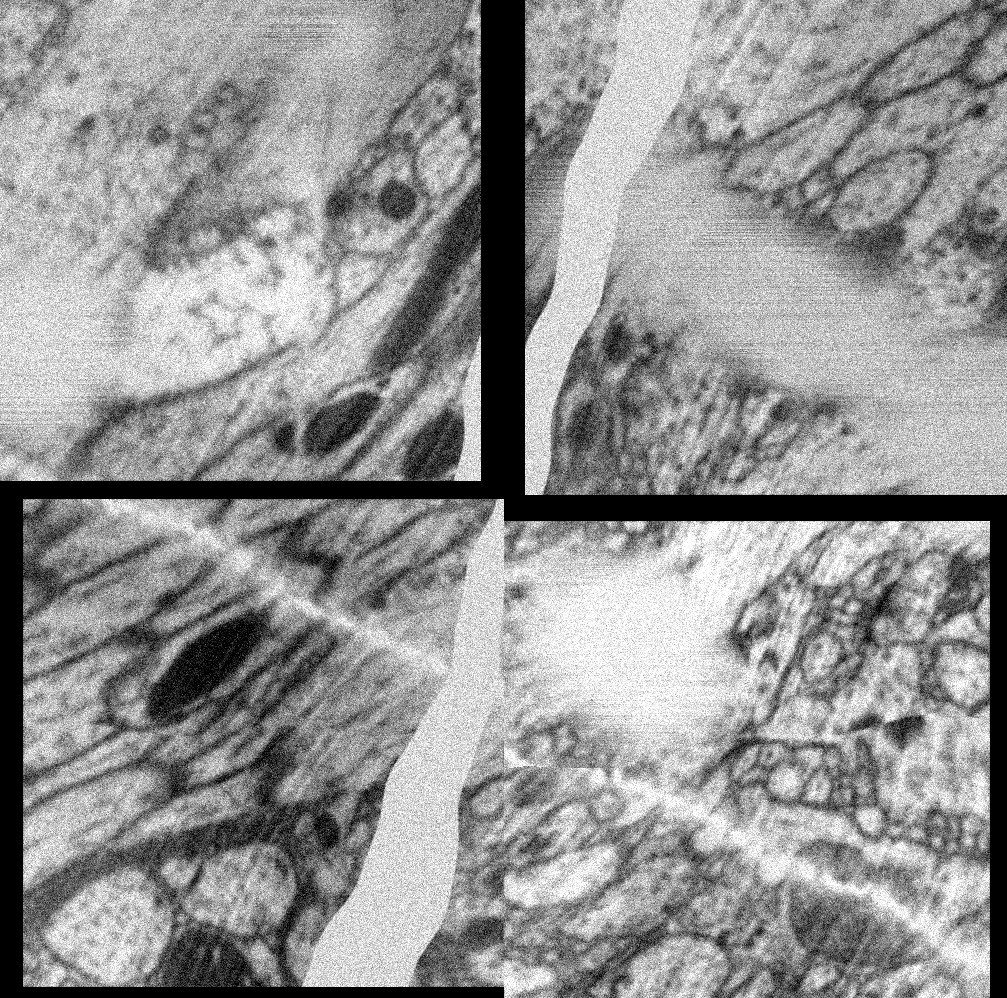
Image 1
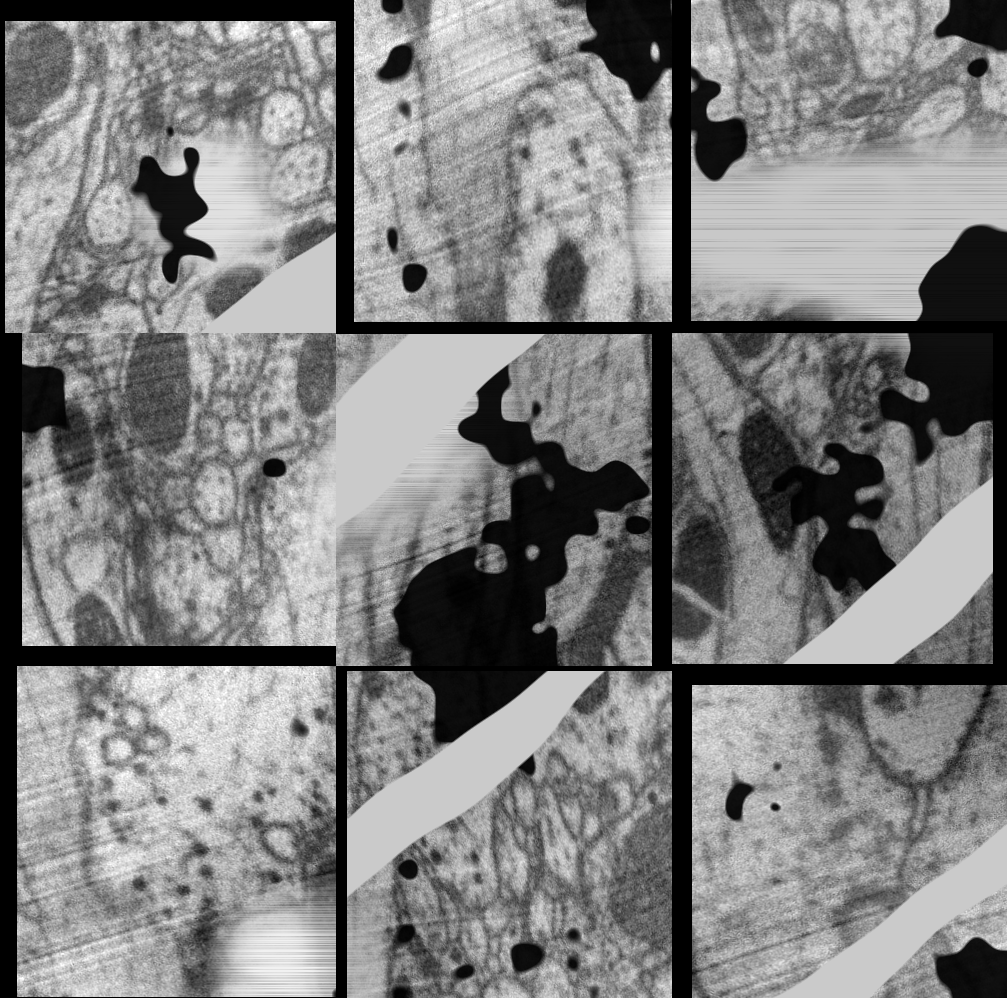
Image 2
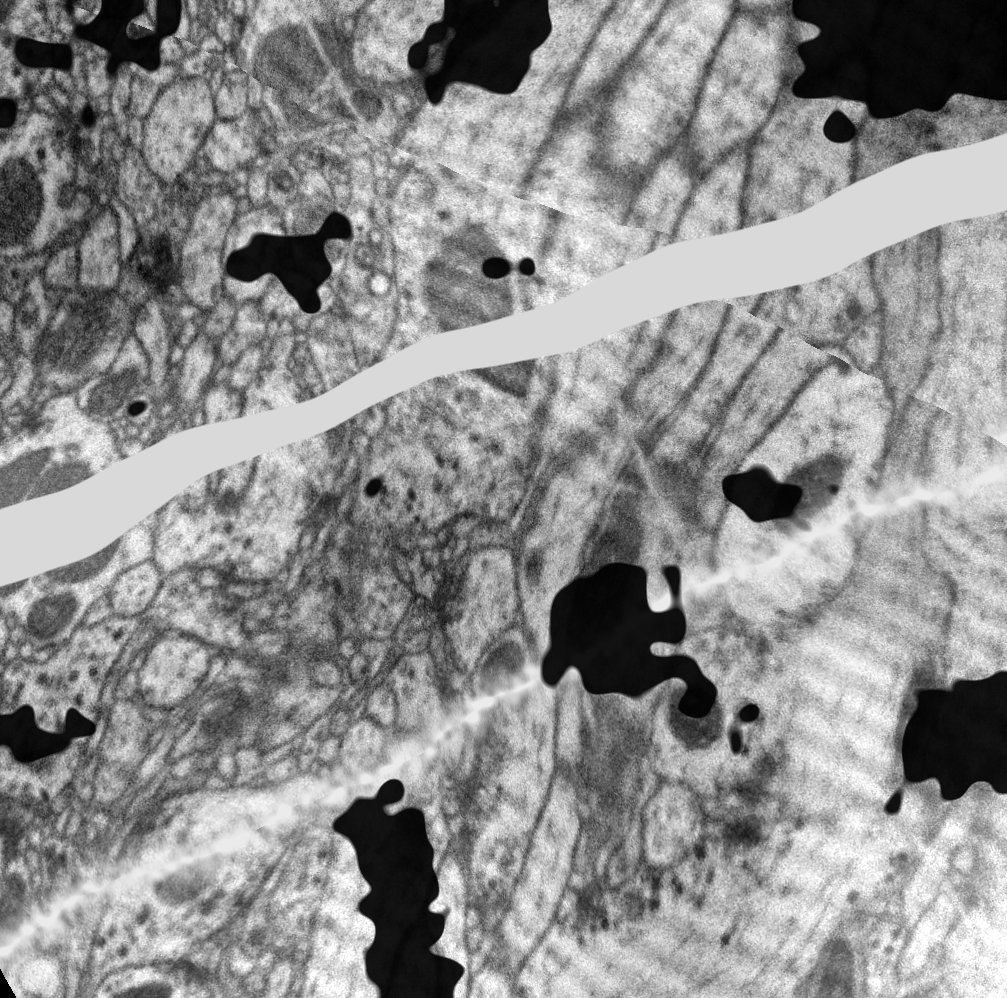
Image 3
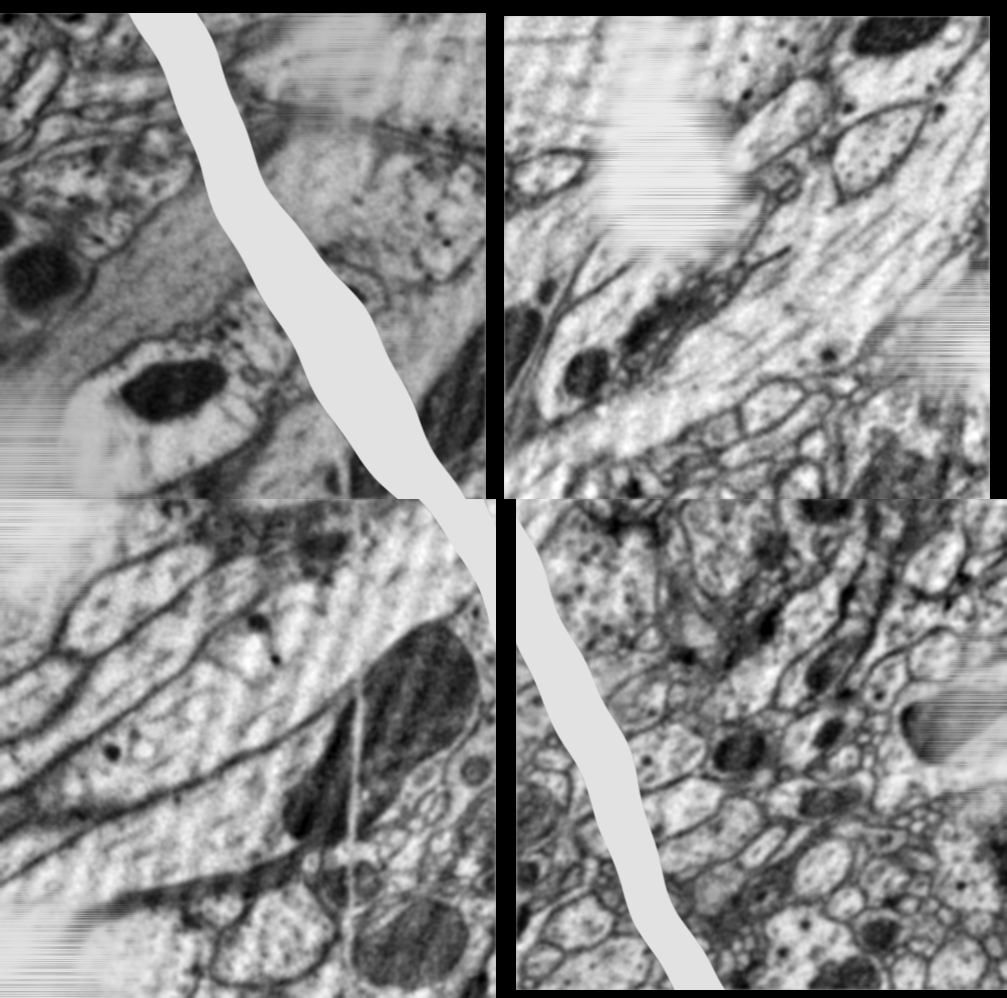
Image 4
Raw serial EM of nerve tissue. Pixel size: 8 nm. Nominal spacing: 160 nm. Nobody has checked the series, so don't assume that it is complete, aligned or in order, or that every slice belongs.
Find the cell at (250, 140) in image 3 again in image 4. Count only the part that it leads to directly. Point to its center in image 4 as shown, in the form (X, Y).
(583, 924)

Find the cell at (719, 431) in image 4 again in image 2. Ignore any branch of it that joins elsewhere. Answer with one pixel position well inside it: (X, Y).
(225, 545)

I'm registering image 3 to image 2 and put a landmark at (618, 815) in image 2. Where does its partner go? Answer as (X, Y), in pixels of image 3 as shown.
(92, 397)

